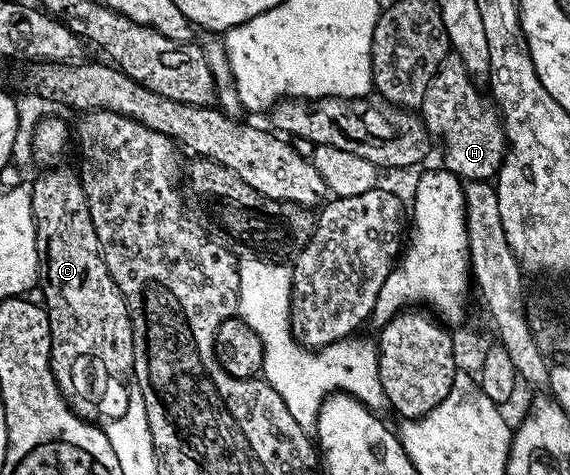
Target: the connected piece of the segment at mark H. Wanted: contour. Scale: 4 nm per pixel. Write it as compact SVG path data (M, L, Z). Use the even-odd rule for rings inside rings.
M448 54L443 59L443 65L437 70L433 82L429 82L429 90L425 90L421 109L423 125L438 143L439 140L443 143L442 167L464 182L468 180L490 181L498 173L499 167L503 164L503 155L507 153L507 137L503 134L503 122L499 118L494 103L483 104L483 96L479 90L481 90L480 85L466 72L461 58Z

